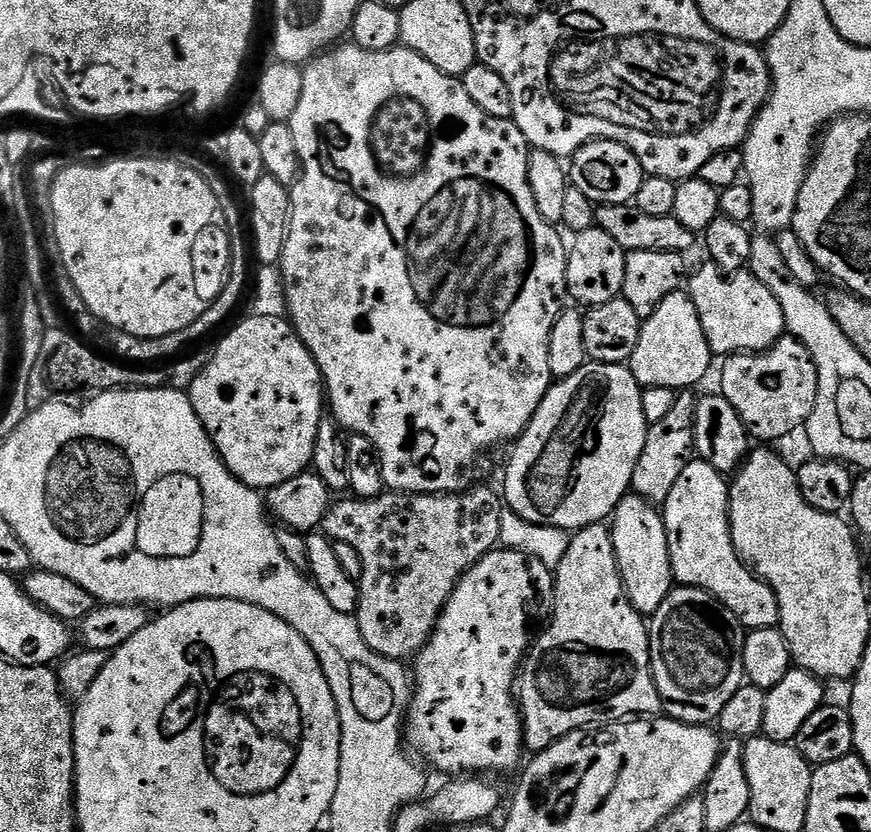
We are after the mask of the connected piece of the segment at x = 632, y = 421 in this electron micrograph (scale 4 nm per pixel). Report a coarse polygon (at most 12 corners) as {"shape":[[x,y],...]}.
{"shape":[[623,364],[557,379],[502,499],[569,534],[629,495],[649,427]]}

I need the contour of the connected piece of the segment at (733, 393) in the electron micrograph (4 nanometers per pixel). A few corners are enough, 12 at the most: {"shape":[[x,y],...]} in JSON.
{"shape":[[790,335],[727,357],[719,395],[756,442],[805,427],[810,350]]}

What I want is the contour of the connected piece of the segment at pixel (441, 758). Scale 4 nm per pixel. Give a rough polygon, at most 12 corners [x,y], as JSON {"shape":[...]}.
{"shape":[[490,551],[414,657],[402,736],[449,777],[525,751],[553,569]]}

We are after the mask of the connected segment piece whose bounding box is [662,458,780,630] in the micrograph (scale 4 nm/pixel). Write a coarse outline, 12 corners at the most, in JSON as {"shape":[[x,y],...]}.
{"shape":[[689,460],[662,506],[672,579],[745,629],[775,628],[774,590],[740,559],[729,481]]}

